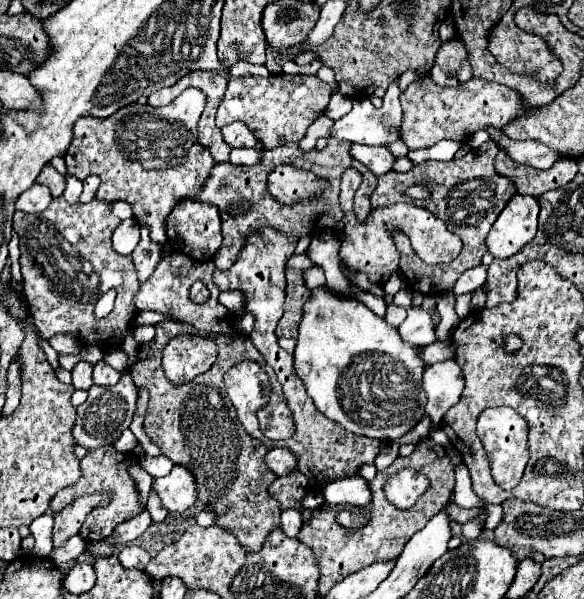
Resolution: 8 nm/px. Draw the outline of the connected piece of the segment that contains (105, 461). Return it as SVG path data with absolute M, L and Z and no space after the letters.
M106 445L106 447L98 447L98 449L90 449L88 455L80 461L80 467L82 467L82 479L78 479L78 483L62 489L52 501L50 501L50 507L52 511L62 511L62 507L66 507L68 503L72 503L74 499L86 495L86 493L94 493L94 491L104 491L104 489L110 489L112 491L112 501L108 507L98 507L94 509L88 519L84 521L82 525L82 539L86 543L96 543L96 541L102 541L106 539L116 525L124 523L124 521L130 521L132 517L136 517L144 507L140 505L140 495L138 495L138 489L136 489L136 483L132 479L132 475L128 473L130 465L136 463L138 459L132 455L132 453L120 453L116 451L114 445Z

